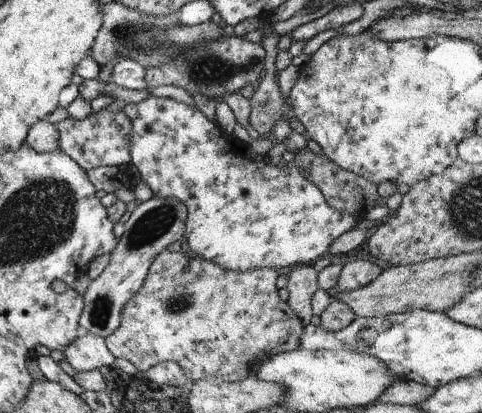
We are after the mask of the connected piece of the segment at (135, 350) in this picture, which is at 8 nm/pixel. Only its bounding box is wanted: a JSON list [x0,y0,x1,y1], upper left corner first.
[105,249,305,383]

